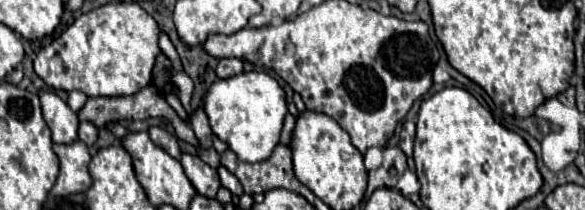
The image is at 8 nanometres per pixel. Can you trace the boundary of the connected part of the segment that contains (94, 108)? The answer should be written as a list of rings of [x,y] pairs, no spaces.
[[[146,86],[144,90],[140,90],[140,92],[134,94],[134,96],[122,96],[122,98],[88,98],[86,104],[84,104],[84,108],[78,112],[78,118],[80,118],[82,122],[90,122],[90,124],[94,124],[96,128],[104,128],[106,124],[118,122],[118,120],[146,120],[146,118],[150,118],[150,116],[164,116],[164,118],[168,118],[168,120],[174,124],[176,134],[180,136],[180,140],[192,144],[192,146],[196,148],[200,160],[204,160],[204,162],[210,164],[212,168],[218,168],[218,164],[220,164],[220,154],[218,154],[214,148],[204,150],[204,148],[198,144],[198,138],[194,136],[192,128],[190,128],[186,122],[182,122],[182,120],[178,118],[178,114],[168,106],[168,102],[166,102],[162,90],[158,90],[156,86]]]

